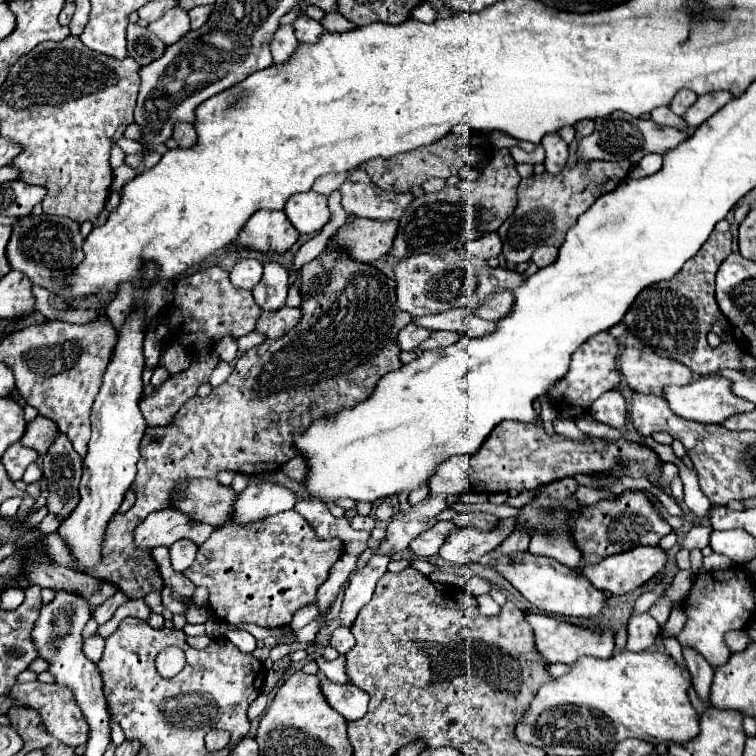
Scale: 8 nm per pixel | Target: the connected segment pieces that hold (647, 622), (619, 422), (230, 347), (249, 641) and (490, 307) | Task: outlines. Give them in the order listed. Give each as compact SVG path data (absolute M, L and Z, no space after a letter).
M634 613L628 621L628 651L648 649L660 633L658 621L650 613Z
M606 391L590 405L590 415L600 423L622 429L626 425L626 415L628 415L626 399L618 391Z
M228 337L228 341L222 339L220 345L216 345L216 353L220 355L220 359L224 359L224 361L230 363L236 357L236 341L230 339L230 337Z
M232 631L232 633L226 635L226 639L232 645L236 645L242 653L252 653L256 649L256 639L250 633L246 633L246 631Z
M498 291L494 295L490 295L476 311L474 315L476 317L482 317L486 321L498 321L500 317L504 317L510 307L512 307L514 299L512 299L512 293L510 291Z

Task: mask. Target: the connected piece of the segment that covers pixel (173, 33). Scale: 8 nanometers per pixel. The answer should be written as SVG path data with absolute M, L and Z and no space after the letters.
M174 7L162 19L148 23L148 31L154 33L164 45L172 45L172 43L180 41L190 31L188 13L180 7Z

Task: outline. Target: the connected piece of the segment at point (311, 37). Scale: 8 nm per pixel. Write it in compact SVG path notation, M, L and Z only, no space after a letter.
M300 15L294 23L292 23L294 31L296 31L296 39L298 41L304 41L304 43L316 43L318 41L318 35L324 31L322 25L306 15Z

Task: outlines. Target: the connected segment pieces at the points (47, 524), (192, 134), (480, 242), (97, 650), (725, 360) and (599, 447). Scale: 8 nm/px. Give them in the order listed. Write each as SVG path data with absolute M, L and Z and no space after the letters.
M48 513L48 515L38 523L36 529L42 529L42 533L54 533L54 531L58 531L58 525L60 525L58 517L54 517L52 513Z
M178 123L174 125L174 133L172 139L180 145L180 147L190 147L196 141L196 131L192 127L192 123Z
M488 233L488 235L484 235L484 237L480 237L480 239L472 241L472 243L468 243L466 249L468 249L474 257L488 261L488 259L494 259L494 257L500 255L502 243L500 243L498 233Z
M92 635L88 637L88 641L84 641L84 653L88 659L92 659L94 663L100 661L102 657L102 649L104 649L104 637L102 635Z
M712 231L702 249L686 261L678 275L670 281L654 283L646 287L632 303L628 313L624 315L624 323L628 331L642 341L640 345L648 351L658 353L660 357L668 357L684 363L696 375L714 375L720 369L740 369L740 347L720 345L712 349L706 343L706 335L712 331L714 323L726 325L722 311L718 309L714 295L714 277L722 261L732 251L732 235L730 231L720 233Z
M502 421L500 425L494 427L494 433L484 441L478 453L474 455L460 455L460 495L470 489L472 493L500 493L500 491L534 491L540 485L564 479L564 477L574 477L578 473L606 473L612 471L614 467L624 465L628 477L644 477L648 479L652 473L656 473L662 467L660 457L646 445L628 441L626 437L620 437L616 441L604 441L596 437L588 437L584 441L574 441L574 439L564 439L562 435L548 435L542 425L522 425L518 421Z

